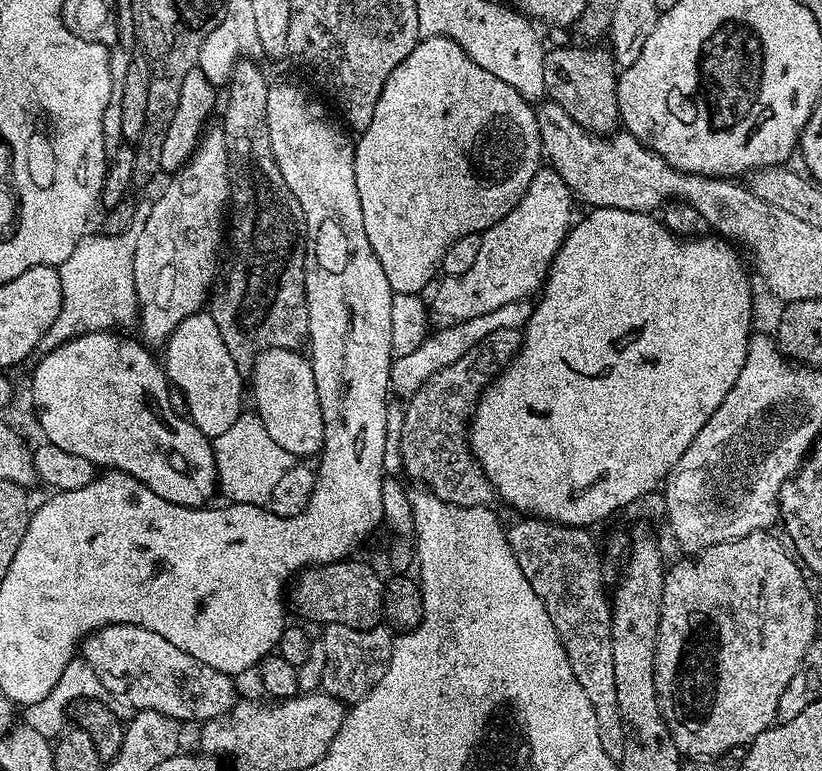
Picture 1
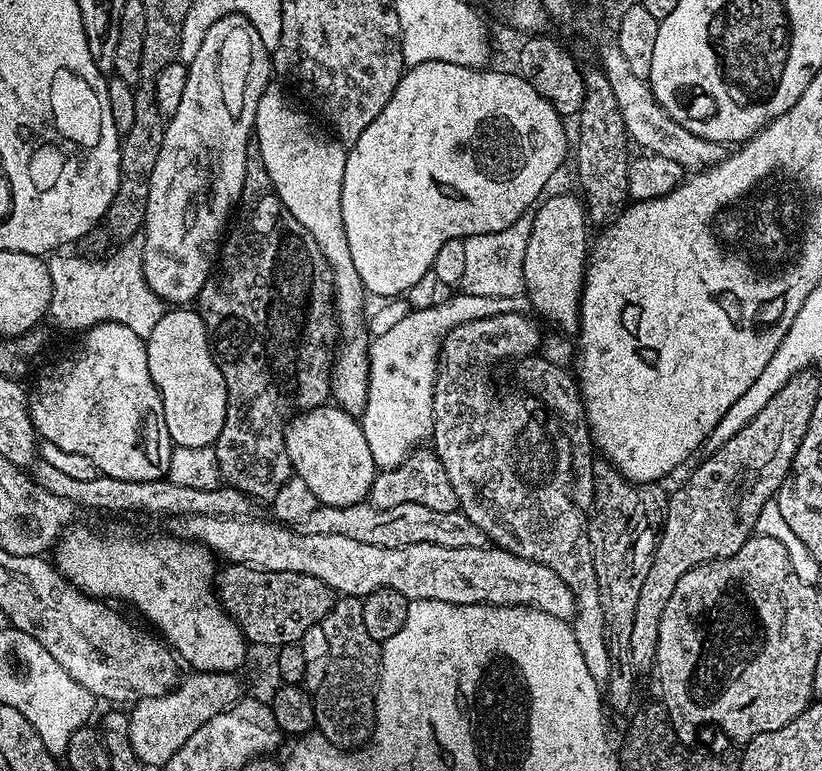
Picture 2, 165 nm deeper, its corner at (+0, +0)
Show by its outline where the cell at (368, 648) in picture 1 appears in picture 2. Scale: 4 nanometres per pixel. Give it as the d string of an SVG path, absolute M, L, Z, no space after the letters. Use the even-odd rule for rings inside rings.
M340 596L336 604L330 610L330 614L326 614L326 618L320 624L322 630L326 630L326 642L330 646L330 666L326 666L326 678L322 678L322 686L318 686L318 690L312 696L314 702L314 718L316 719L315 731L321 732L334 746L345 750L359 750L364 747L372 738L372 728L376 725L376 686L380 682L380 650L381 641L370 638L370 634L366 630L366 621L362 619L363 599L358 596Z

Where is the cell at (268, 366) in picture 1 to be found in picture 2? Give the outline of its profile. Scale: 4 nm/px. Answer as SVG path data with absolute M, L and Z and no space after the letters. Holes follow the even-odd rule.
M329 402L309 412L297 412L287 421L284 441L293 473L310 486L320 504L354 506L369 499L378 467L370 454L369 433L356 419L353 413Z

